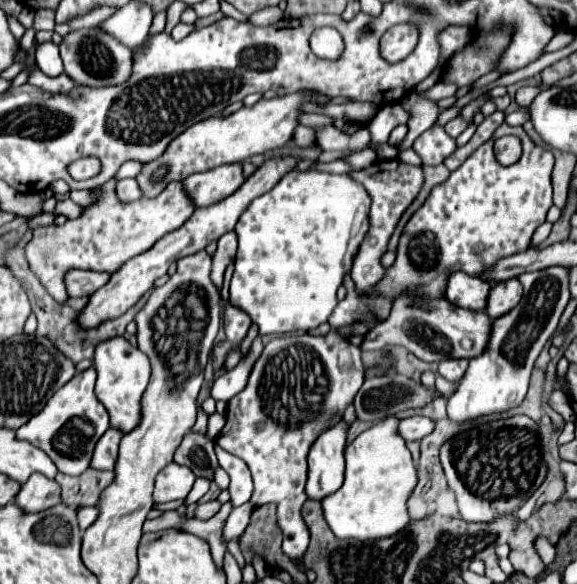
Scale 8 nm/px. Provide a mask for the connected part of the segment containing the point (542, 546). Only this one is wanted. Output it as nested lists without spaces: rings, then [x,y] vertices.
[[[539,538],[539,540],[535,542],[535,548],[537,548],[537,552],[539,552],[541,560],[545,562],[545,566],[553,564],[553,560],[555,560],[555,548],[553,548],[553,546],[551,546],[547,540]]]

